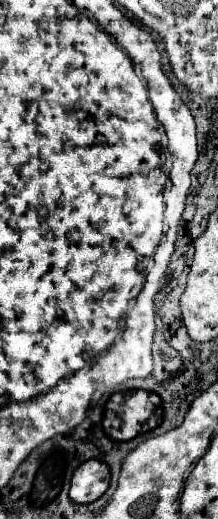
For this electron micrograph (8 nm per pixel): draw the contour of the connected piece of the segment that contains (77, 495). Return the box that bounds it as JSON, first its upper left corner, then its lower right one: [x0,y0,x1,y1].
[69,459,109,503]

